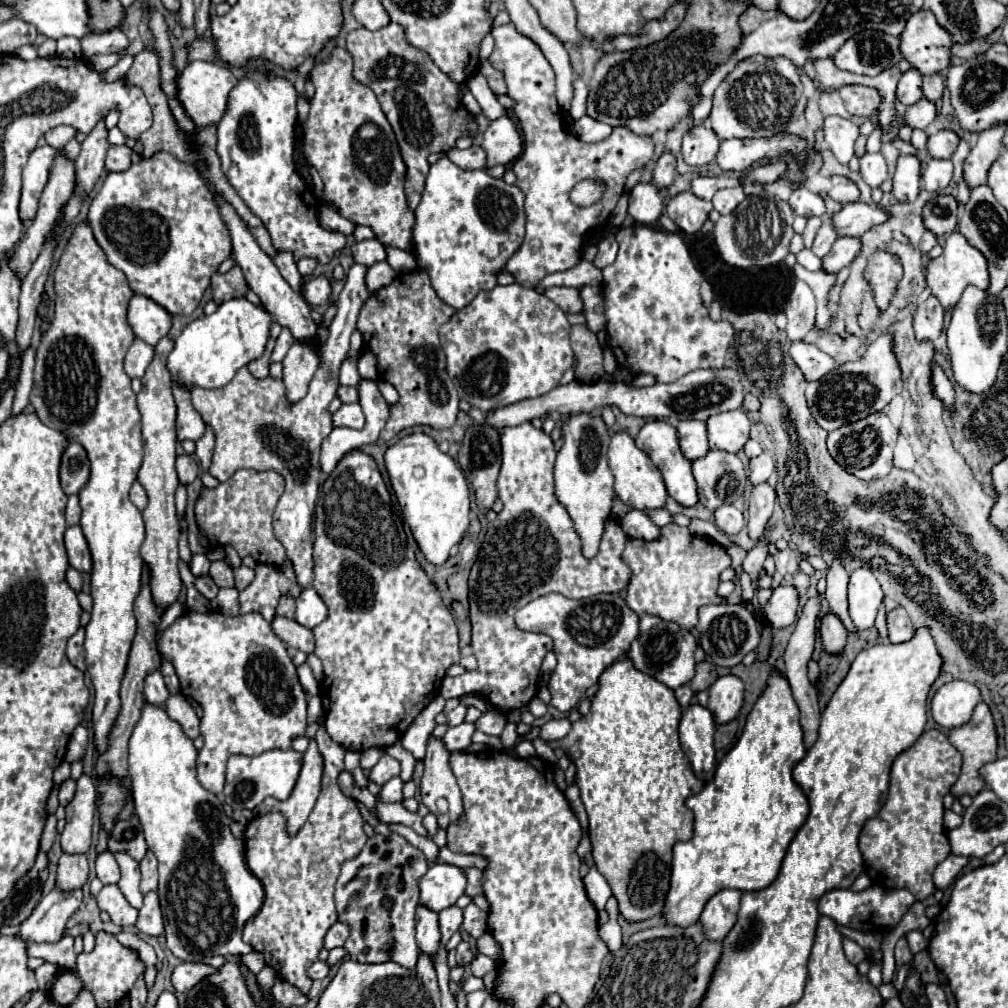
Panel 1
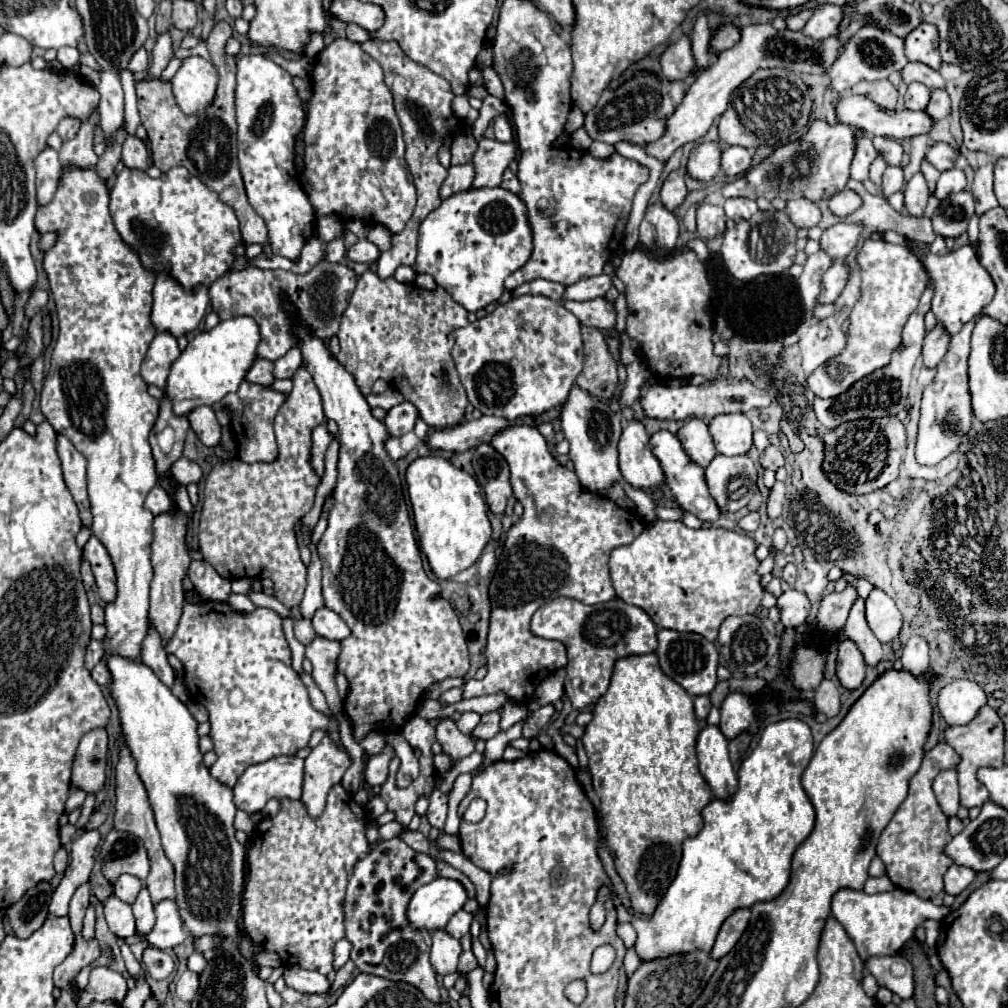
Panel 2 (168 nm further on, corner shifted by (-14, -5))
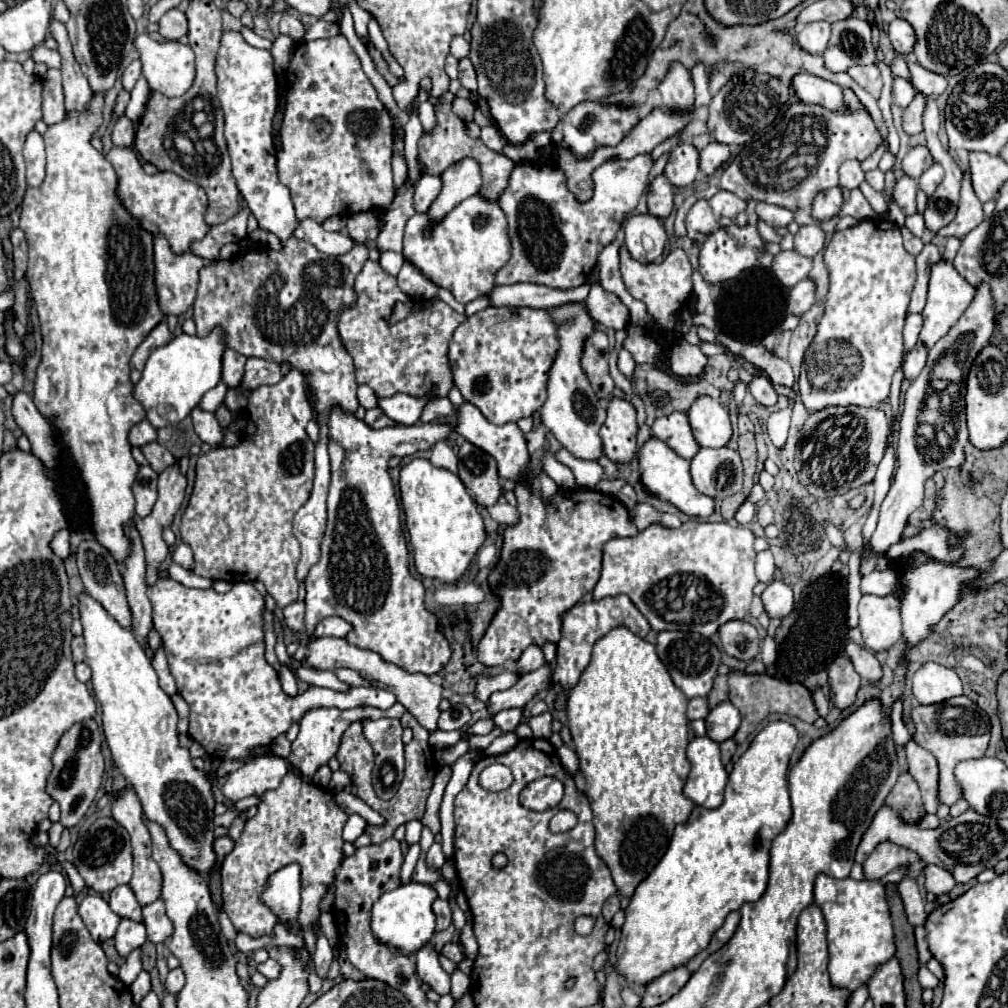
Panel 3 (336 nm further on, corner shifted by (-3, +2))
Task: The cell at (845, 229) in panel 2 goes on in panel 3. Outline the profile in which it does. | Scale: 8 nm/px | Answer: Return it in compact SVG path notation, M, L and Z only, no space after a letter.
M819 225L801 227L795 235L795 251L803 257L815 257L825 247L825 235Z

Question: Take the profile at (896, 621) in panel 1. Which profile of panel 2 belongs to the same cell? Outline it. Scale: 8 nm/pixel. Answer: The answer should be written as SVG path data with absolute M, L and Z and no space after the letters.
M912 636L902 646L902 666L914 676L924 676L928 672L928 644L922 636Z

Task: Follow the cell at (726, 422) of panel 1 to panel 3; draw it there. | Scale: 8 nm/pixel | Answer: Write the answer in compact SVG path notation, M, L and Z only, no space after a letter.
M701 395L693 401L693 405L687 411L689 423L691 423L691 431L695 441L699 443L699 447L725 447L731 439L731 421L729 421L729 413L727 409L707 397Z

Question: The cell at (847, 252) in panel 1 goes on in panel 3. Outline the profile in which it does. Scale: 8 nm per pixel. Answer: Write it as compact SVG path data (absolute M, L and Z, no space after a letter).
M803 279L789 291L787 313L801 317L813 303L815 303L815 283Z

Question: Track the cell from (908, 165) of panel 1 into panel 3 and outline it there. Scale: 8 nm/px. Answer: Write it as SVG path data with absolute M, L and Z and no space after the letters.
M907 175L897 179L895 189L893 189L893 197L905 215L915 213L915 193L917 193L917 181L915 179L911 179Z

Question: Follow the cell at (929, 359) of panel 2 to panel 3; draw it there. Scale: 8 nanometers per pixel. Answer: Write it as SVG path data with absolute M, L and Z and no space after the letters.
M917 343L917 345L915 345L915 349L907 353L905 363L903 363L905 379L913 381L913 379L921 373L921 369L923 369L923 365L925 365L925 359L927 359L927 349L923 349L923 345L919 345L919 343Z

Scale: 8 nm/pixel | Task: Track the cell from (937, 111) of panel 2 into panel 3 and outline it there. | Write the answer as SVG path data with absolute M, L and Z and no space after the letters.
M915 95L915 99L911 101L911 105L905 109L903 113L903 131L907 135L917 135L923 131L921 125L921 117L923 117L923 105L925 105L925 95Z

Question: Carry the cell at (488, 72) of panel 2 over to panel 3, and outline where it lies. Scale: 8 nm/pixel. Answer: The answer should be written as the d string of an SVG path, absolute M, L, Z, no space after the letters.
M461 59L459 61L459 83L469 89L469 91L477 91L477 79L475 79L475 69L471 65L469 59Z

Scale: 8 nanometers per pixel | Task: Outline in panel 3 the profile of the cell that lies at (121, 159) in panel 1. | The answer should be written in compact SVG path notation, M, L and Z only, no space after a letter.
M125 115L117 119L117 123L113 127L113 133L111 133L111 139L113 139L113 145L117 145L117 147L131 147L133 145L135 127Z

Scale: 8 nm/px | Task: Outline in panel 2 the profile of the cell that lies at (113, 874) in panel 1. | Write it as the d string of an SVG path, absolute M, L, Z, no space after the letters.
M120 874L118 880L114 882L114 894L116 894L120 900L130 902L130 904L132 904L134 898L138 896L140 888L142 888L142 882L140 882L136 876L132 876L132 874Z

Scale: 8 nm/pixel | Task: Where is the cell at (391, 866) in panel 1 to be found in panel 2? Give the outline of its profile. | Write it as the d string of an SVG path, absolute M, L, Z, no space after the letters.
M392 838L380 842L354 866L344 900L346 938L354 944L350 958L360 972L388 980L404 980L424 992L428 1000L440 1002L436 972L430 964L430 932L412 928L408 922L408 904L412 894L438 876L436 862L428 854L412 850L404 840Z

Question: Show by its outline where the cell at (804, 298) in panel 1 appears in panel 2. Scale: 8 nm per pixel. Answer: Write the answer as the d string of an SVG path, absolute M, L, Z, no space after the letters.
M820 250L812 256L808 256L806 264L804 264L804 272L798 278L798 288L800 288L800 296L804 302L806 312L812 316L814 310L820 306L820 288L822 288L822 274L824 270L828 270L832 264L832 258Z

